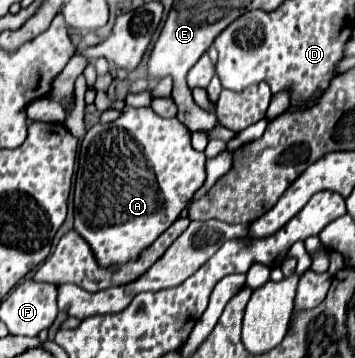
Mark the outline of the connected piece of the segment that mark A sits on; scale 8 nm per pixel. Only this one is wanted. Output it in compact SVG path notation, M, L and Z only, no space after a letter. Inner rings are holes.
M126 108L124 114L110 122L110 124L94 124L86 136L82 138L82 144L80 144L80 156L78 156L78 172L76 172L76 184L74 184L74 230L88 242L88 246L92 248L92 254L96 258L96 262L102 266L102 268L108 268L108 266L114 266L114 264L126 264L126 262L132 262L136 260L146 248L150 248L150 244L168 228L172 226L182 210L190 204L194 192L204 184L206 180L206 156L204 152L196 152L190 144L190 130L186 126L182 126L176 118L160 118L152 108Z

